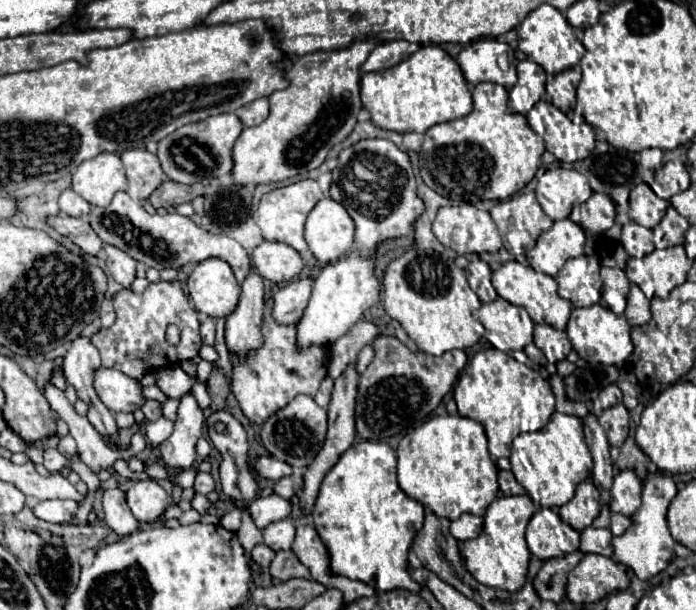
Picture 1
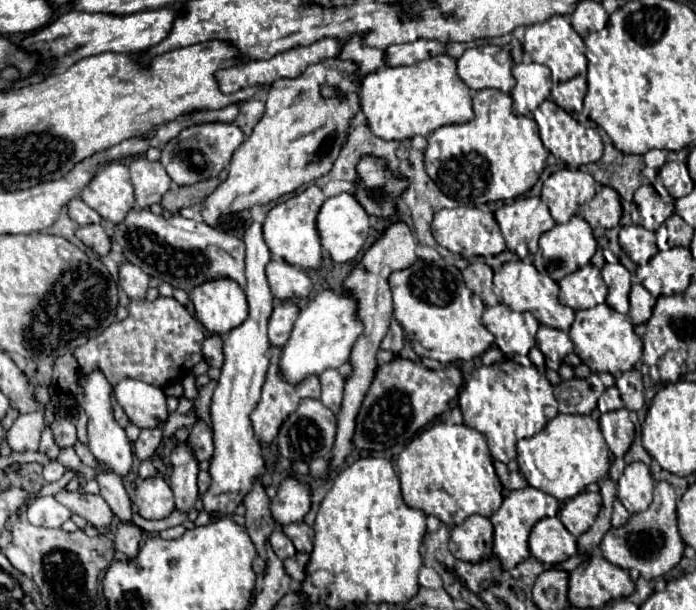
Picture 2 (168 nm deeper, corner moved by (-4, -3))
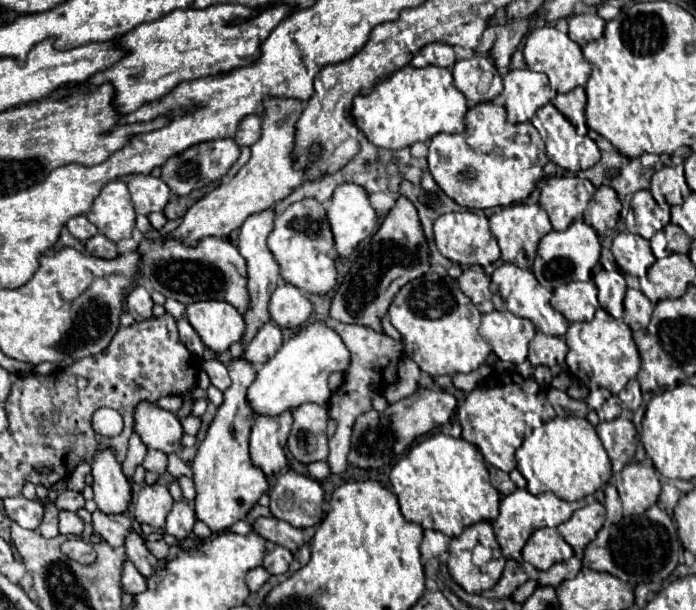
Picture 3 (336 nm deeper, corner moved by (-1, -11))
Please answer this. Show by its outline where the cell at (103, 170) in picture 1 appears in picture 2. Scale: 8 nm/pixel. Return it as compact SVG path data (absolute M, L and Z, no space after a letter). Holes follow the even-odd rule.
M122 162L102 164L82 190L82 200L102 218L118 224L134 206L134 188L128 166Z

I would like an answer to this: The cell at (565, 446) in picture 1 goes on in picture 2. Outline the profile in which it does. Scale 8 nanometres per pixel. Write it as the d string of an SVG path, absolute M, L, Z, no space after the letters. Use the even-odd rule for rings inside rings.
M558 414L542 432L518 442L518 468L532 488L538 488L560 502L584 492L588 484L600 482L608 476L610 452L602 440L598 422L590 416Z

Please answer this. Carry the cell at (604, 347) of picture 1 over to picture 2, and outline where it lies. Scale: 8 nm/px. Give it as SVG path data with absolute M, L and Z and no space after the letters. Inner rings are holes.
M608 304L578 310L576 320L568 334L574 342L574 352L594 372L610 372L614 376L620 376L632 370L642 356L642 340L636 336L632 322L628 320L628 316L614 312L614 308L610 308Z

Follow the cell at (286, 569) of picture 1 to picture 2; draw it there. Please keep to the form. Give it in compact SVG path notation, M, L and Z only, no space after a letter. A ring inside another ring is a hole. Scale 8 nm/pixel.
M298 552L296 556L286 558L286 560L284 560L284 570L286 570L286 574L288 574L294 582L302 584L304 578L306 578L306 564L308 564L308 560L310 560L310 554L306 554L306 552Z

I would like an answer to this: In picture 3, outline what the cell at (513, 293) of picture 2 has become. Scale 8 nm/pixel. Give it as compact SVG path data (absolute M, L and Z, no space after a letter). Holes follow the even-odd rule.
M503 264L499 266L493 274L491 274L491 286L489 286L491 294L493 294L493 304L497 310L509 310L515 316L527 318L535 324L535 328L543 334L551 334L551 336L563 336L569 328L569 322L563 318L561 312L553 310L553 306L549 304L551 300L551 290L543 288L533 272L529 270L521 270L515 264Z

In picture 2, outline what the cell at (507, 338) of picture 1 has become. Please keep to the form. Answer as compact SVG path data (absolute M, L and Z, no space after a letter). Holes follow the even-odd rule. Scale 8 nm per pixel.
M496 304L492 308L488 306L484 310L482 322L496 336L496 346L508 356L526 356L534 346L534 336L540 326L530 312L518 314L506 304Z

